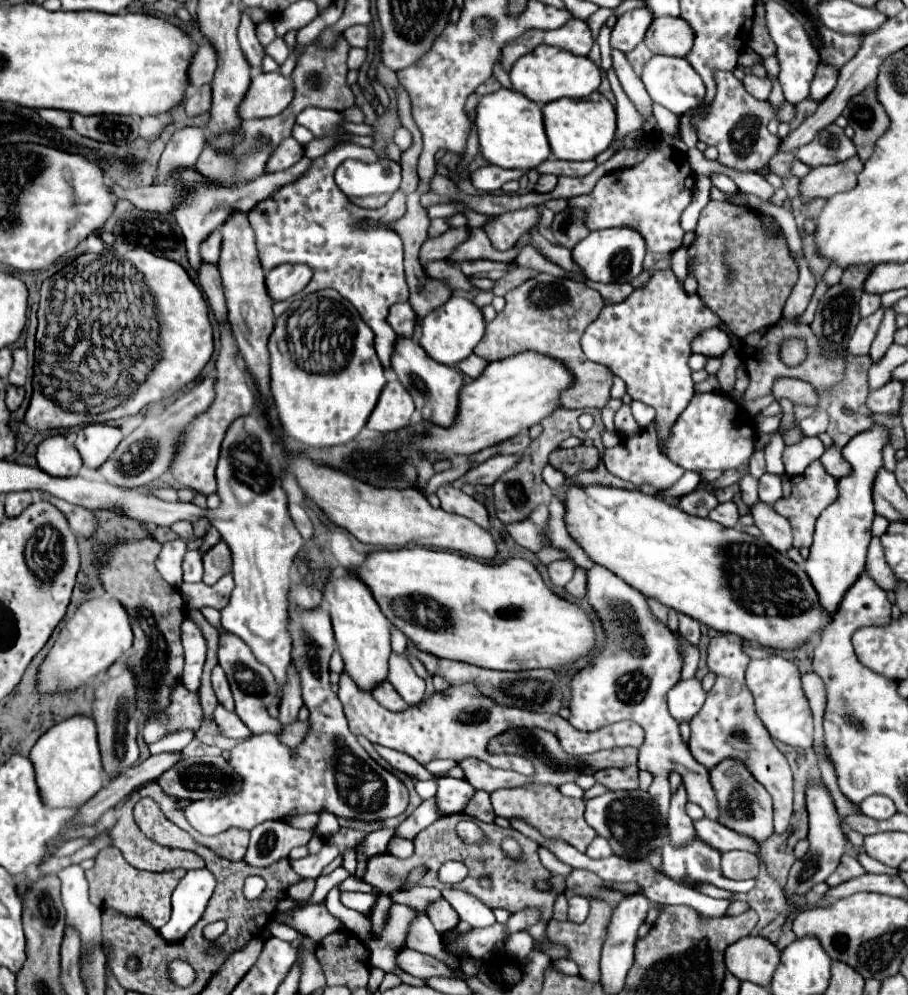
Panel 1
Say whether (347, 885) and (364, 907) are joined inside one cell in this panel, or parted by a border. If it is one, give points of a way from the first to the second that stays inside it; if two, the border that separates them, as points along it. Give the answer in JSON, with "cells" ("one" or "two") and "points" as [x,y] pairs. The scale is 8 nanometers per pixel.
{"cells":"two","points":[[342,892],[363,892],[377,896]]}

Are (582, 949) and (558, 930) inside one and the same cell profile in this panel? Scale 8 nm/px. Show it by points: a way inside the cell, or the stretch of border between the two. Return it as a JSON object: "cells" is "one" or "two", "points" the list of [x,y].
{"cells":"one","points":[[563,937]]}

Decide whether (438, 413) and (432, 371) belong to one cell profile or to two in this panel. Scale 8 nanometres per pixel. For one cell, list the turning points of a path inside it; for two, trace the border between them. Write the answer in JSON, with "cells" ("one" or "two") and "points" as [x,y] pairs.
{"cells":"one","points":[[434,392]]}

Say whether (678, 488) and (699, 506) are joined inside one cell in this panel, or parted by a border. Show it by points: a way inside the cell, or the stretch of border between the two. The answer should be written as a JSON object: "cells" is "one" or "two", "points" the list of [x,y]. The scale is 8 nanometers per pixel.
{"cells":"two","points":[[680,498],[684,497],[685,495],[688,495],[697,488],[698,484],[700,483],[700,476]]}

